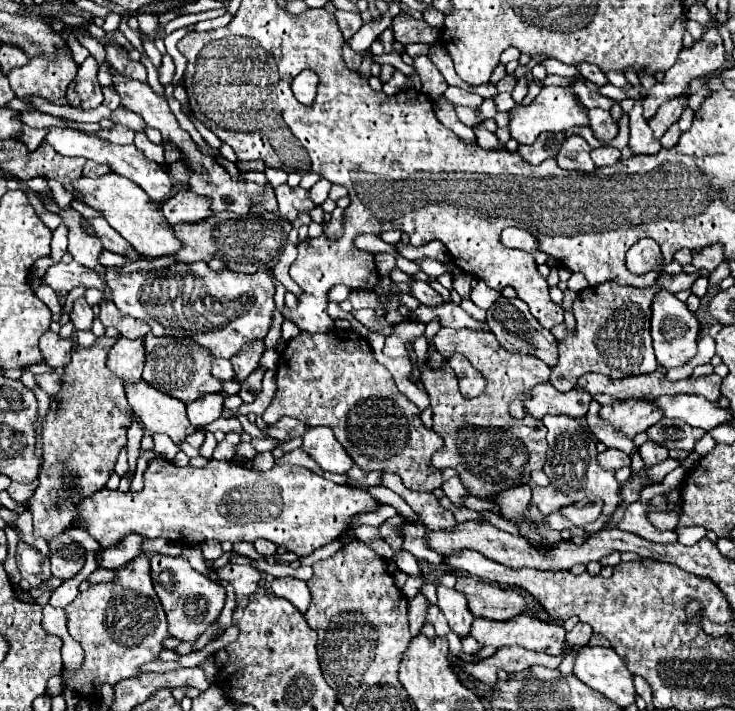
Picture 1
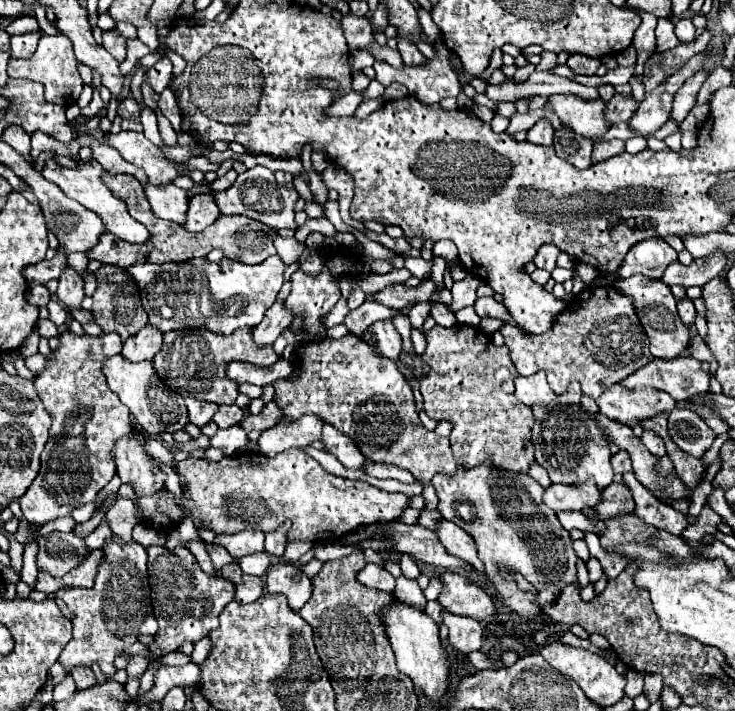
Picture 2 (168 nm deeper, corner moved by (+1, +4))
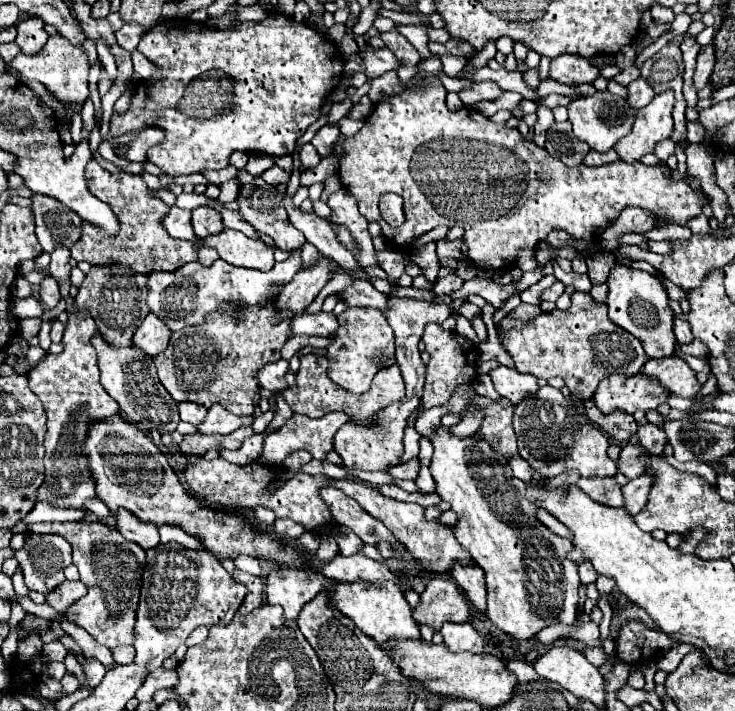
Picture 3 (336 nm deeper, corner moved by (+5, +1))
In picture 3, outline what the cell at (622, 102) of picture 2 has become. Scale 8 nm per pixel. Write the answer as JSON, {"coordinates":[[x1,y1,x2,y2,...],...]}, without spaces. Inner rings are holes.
{"coordinates":[[638,77,636,81,632,81,628,87,628,95,626,95,626,103,634,109,634,111,638,111,640,107,644,107,644,105,648,105,650,101,652,101,652,97,654,97,654,91,652,91,652,87,642,79,642,77]]}

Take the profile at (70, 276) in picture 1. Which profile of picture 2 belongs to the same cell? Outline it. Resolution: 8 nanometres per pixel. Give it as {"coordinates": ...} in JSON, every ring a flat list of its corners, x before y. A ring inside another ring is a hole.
{"coordinates":[[206,258,170,264,136,264,126,268,140,288,140,298,150,324,162,332,180,328,208,328,212,332,232,334,238,328,254,328,264,312,276,302,284,282,286,264,280,258,268,258,262,264,248,266,240,262,212,264]]}

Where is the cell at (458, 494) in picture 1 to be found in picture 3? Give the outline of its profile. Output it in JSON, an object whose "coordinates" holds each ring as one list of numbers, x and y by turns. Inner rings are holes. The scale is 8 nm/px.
{"coordinates":[[438,427,438,431,434,435,428,437,434,445,434,455,432,455,432,463,430,463,430,473,436,481,436,495,446,501,452,511,458,515,458,523,452,527,458,543,472,555,472,559,484,569,486,573,486,589,488,589,488,617,494,625,498,625,500,631,504,631,506,635,514,637,514,639,532,639,538,631,542,631,544,627,548,625,554,625,554,623,574,623,576,621,576,605,578,605,578,587,580,587,580,579,578,579,578,565,574,561,568,559,568,553,574,549,572,541,570,539,564,539,564,537,558,537,556,533,552,533,544,523,538,521,536,517,536,509,538,509,538,503,530,501,526,497,526,483,518,477,514,477,508,461,500,455,500,453,494,453,494,449,490,449,490,445,486,441,476,441,474,437,466,437,466,439,460,439,460,437,454,437,448,433,446,427]]}

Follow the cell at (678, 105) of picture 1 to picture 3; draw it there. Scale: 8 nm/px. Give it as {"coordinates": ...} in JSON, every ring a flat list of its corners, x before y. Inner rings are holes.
{"coordinates":[[708,45,698,53,698,63,696,63,696,73,694,73,696,91,706,87,712,69,714,69,714,45]]}

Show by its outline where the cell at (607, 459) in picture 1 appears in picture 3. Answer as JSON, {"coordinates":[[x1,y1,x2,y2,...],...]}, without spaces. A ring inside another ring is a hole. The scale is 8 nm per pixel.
{"coordinates":[[626,445,620,451,620,457,616,461,618,465,618,473,624,473,628,479,636,479,638,475,644,473,644,463,640,459,640,455,644,453,644,449,640,445]]}

